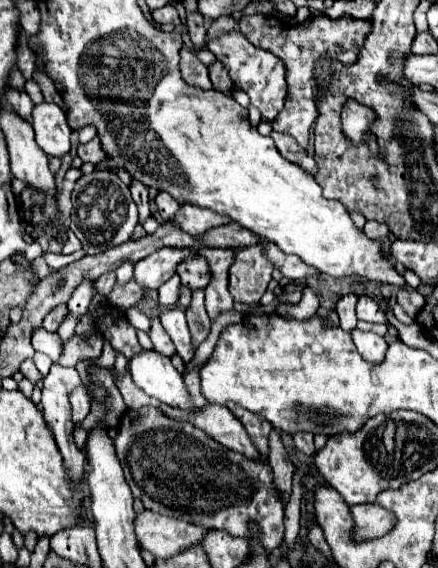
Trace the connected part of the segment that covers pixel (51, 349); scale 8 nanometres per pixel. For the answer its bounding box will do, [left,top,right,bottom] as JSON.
[32,327,64,363]

